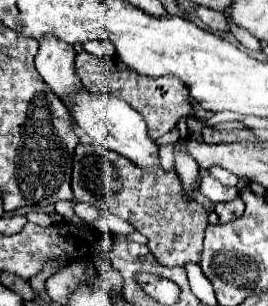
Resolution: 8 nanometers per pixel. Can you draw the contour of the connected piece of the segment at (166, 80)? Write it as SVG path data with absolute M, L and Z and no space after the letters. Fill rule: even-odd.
M80 51L78 53L78 59L76 59L76 71L78 71L78 77L82 79L82 85L90 91L90 93L96 93L96 95L114 95L114 97L120 97L122 101L126 101L130 107L134 107L146 121L148 125L148 135L152 139L158 139L162 135L166 135L170 129L176 127L176 121L180 117L190 117L192 115L192 109L190 109L190 103L188 103L188 89L186 85L174 77L174 75L162 75L162 77L146 77L146 75L140 75L136 71L132 71L128 65L124 65L122 61L118 63L112 63L108 59L98 59L86 51Z

